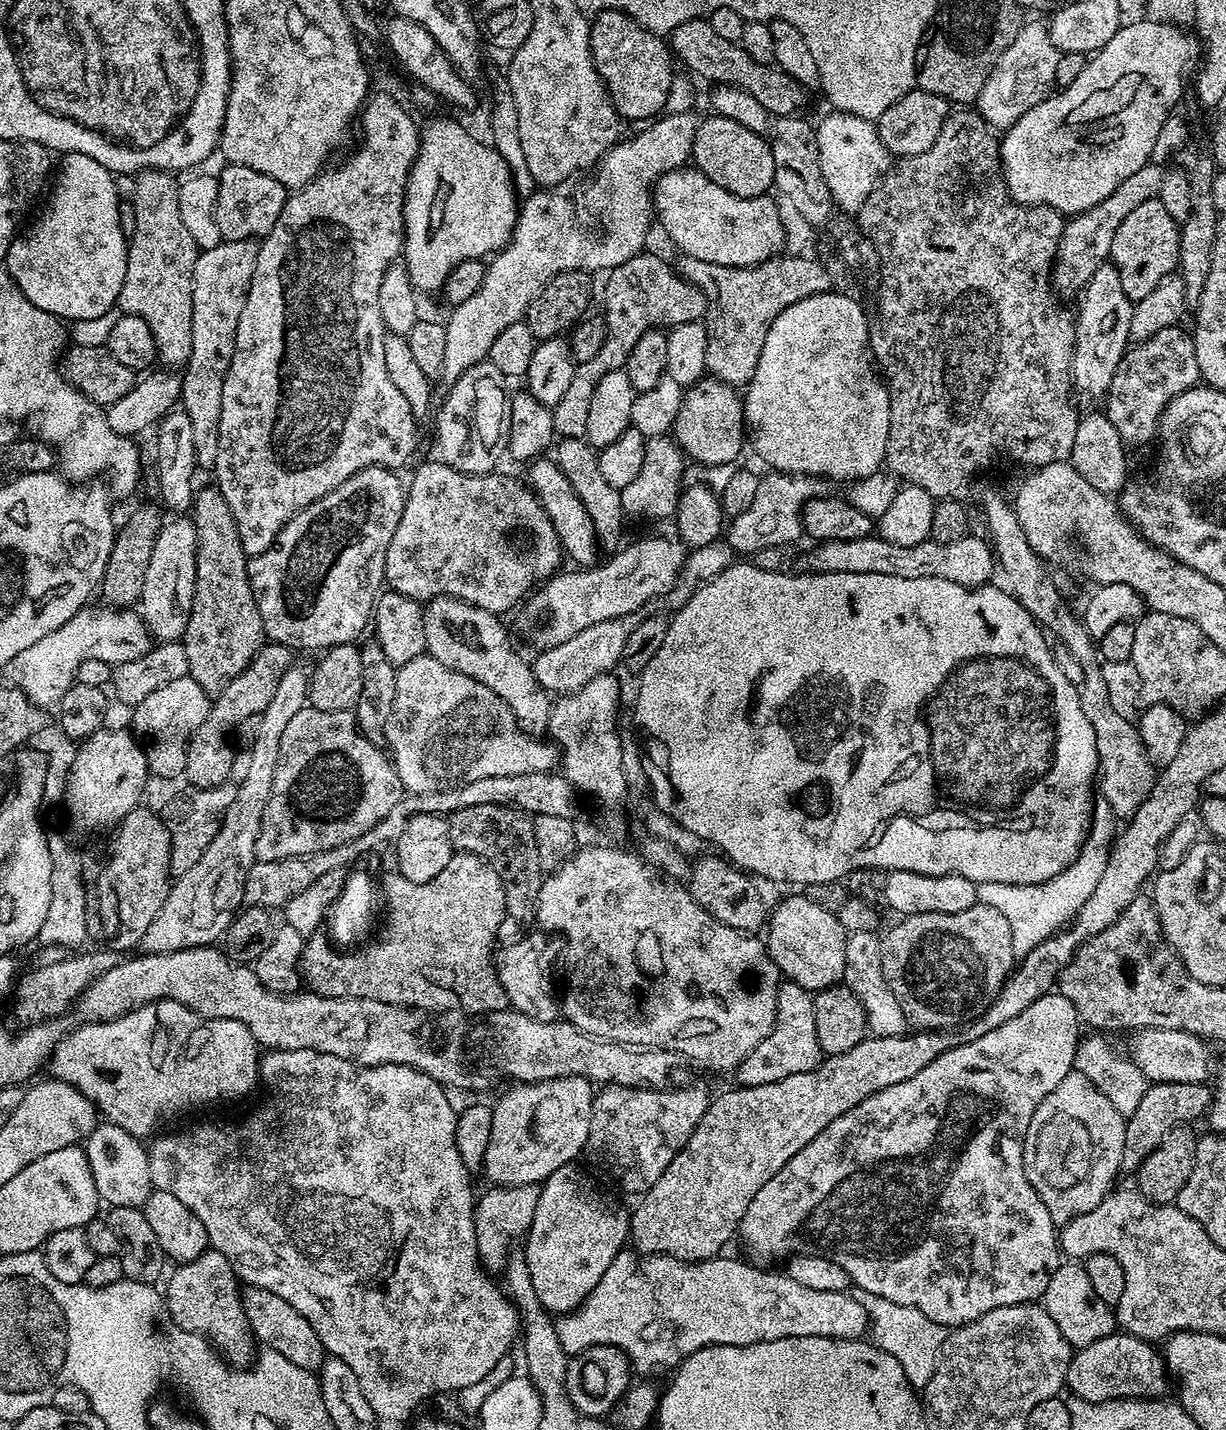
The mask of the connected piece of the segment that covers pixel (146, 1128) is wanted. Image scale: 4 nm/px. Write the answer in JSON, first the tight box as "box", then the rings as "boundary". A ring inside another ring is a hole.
{"box":[50,1000,262,1138],"boundary":[[[151,1000],[149,1004],[138,1006],[134,1010],[130,1010],[126,1015],[119,1016],[113,1020],[98,1022],[97,1024],[81,1024],[73,1027],[54,1046],[50,1057],[50,1068],[52,1064],[51,1075],[55,1079],[77,1088],[87,1100],[91,1100],[96,1105],[103,1115],[104,1112],[108,1115],[105,1117],[111,1123],[116,1124],[122,1130],[126,1130],[131,1136],[145,1138],[144,1136],[149,1135],[148,1137],[151,1137],[157,1131],[155,1128],[159,1126],[160,1119],[163,1116],[176,1116],[179,1112],[186,1111],[191,1104],[212,1104],[219,1096],[225,1096],[226,1099],[232,1100],[235,1096],[246,1095],[253,1085],[257,1085],[261,1055],[262,1052],[257,1045],[254,1034],[250,1034],[250,1030],[246,1030],[246,1026],[242,1022],[231,1020],[230,1018],[208,1020],[205,1016],[200,1016],[196,1012],[190,1011],[186,1005],[177,1000]]]}

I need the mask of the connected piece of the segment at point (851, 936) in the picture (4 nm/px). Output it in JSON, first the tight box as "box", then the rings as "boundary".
{"box":[844,932,910,1038],"boundary":[[[849,932],[846,938],[846,966],[844,967],[844,987],[856,995],[862,1002],[862,1010],[866,1014],[867,1031],[873,1036],[894,1038],[905,1035],[910,1025],[906,1014],[902,1014],[902,1006],[898,1006],[898,998],[894,998],[894,990],[886,982],[886,974],[882,974],[882,950],[880,936],[876,932]]]}

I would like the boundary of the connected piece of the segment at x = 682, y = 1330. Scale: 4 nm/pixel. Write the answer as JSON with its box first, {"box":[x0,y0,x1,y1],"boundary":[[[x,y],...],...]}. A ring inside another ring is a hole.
{"box":[555,1250,868,1373],"boundary":[[[623,1250],[617,1254],[613,1264],[603,1274],[601,1281],[580,1304],[579,1308],[567,1314],[561,1315],[555,1321],[558,1342],[562,1342],[565,1353],[575,1354],[584,1348],[593,1348],[599,1344],[609,1344],[615,1348],[621,1348],[628,1355],[628,1362],[632,1366],[633,1373],[656,1372],[659,1368],[675,1369],[681,1360],[692,1356],[698,1350],[714,1344],[733,1344],[734,1346],[746,1346],[758,1342],[774,1342],[778,1338],[798,1338],[799,1336],[829,1336],[835,1340],[858,1340],[868,1332],[868,1315],[866,1310],[857,1302],[855,1295],[848,1292],[835,1292],[834,1290],[809,1290],[806,1286],[794,1282],[787,1274],[780,1276],[776,1272],[763,1272],[763,1267],[755,1263],[743,1264],[740,1260],[727,1260],[727,1255],[715,1256],[712,1260],[698,1260],[689,1262],[679,1260],[673,1256],[657,1256],[655,1254],[641,1254],[635,1250]]]}

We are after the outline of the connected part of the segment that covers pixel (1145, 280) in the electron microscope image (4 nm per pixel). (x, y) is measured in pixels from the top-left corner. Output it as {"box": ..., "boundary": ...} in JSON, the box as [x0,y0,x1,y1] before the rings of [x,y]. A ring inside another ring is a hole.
{"box":[1110,198,1180,302],"boundary":[[[1158,198],[1142,202],[1122,219],[1122,224],[1113,236],[1110,262],[1118,270],[1118,278],[1122,290],[1126,292],[1126,298],[1134,302],[1146,298],[1146,294],[1150,294],[1150,290],[1154,290],[1154,286],[1158,286],[1158,282],[1166,274],[1177,271],[1180,262],[1180,224],[1166,212]]]}

